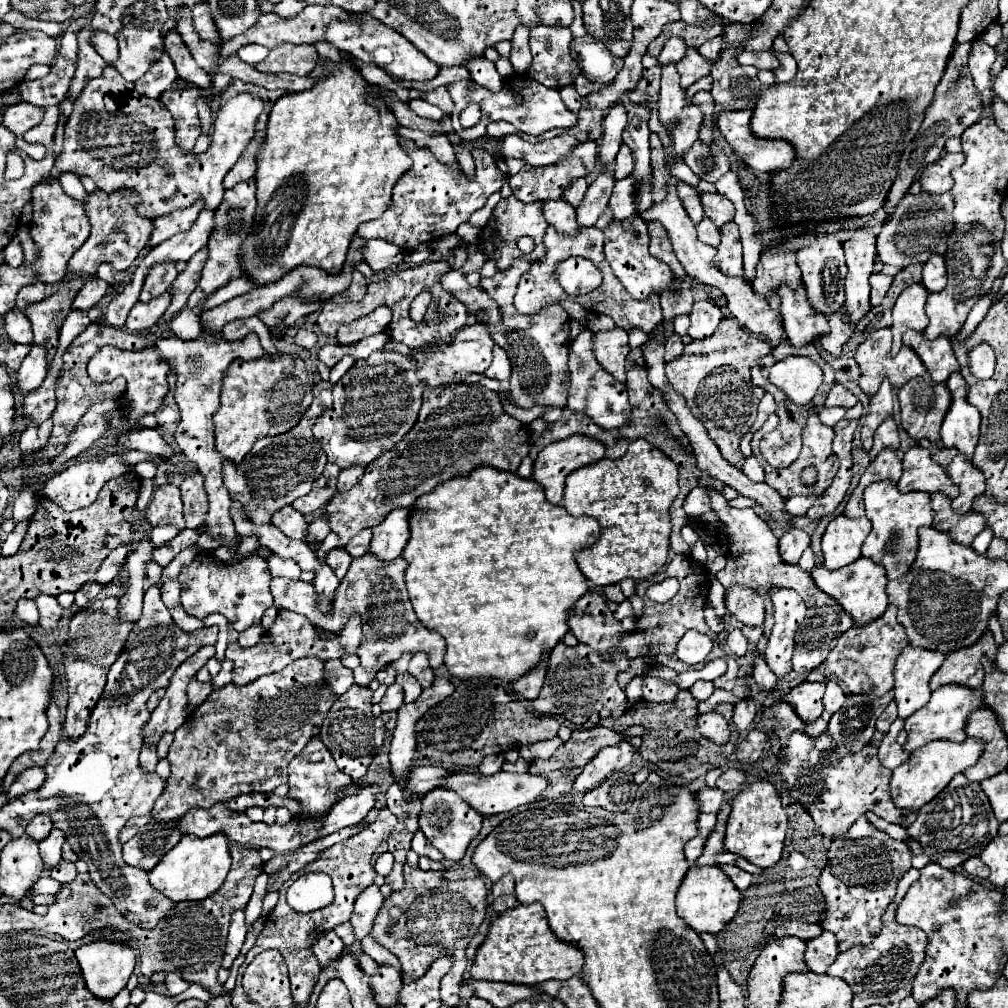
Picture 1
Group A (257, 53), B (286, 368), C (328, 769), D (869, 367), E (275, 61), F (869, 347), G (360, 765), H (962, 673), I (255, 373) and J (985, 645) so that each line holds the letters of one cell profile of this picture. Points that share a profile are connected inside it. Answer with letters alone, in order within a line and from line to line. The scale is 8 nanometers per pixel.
A
B I
C
D F
E
G
H J

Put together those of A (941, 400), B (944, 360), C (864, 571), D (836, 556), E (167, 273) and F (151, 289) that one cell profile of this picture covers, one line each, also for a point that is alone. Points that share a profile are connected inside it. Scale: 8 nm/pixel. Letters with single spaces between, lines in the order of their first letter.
A
B
C
D
E F

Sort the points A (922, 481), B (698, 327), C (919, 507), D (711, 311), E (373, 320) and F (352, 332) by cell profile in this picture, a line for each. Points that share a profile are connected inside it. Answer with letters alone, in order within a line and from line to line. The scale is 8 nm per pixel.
A
B D
C
E F

